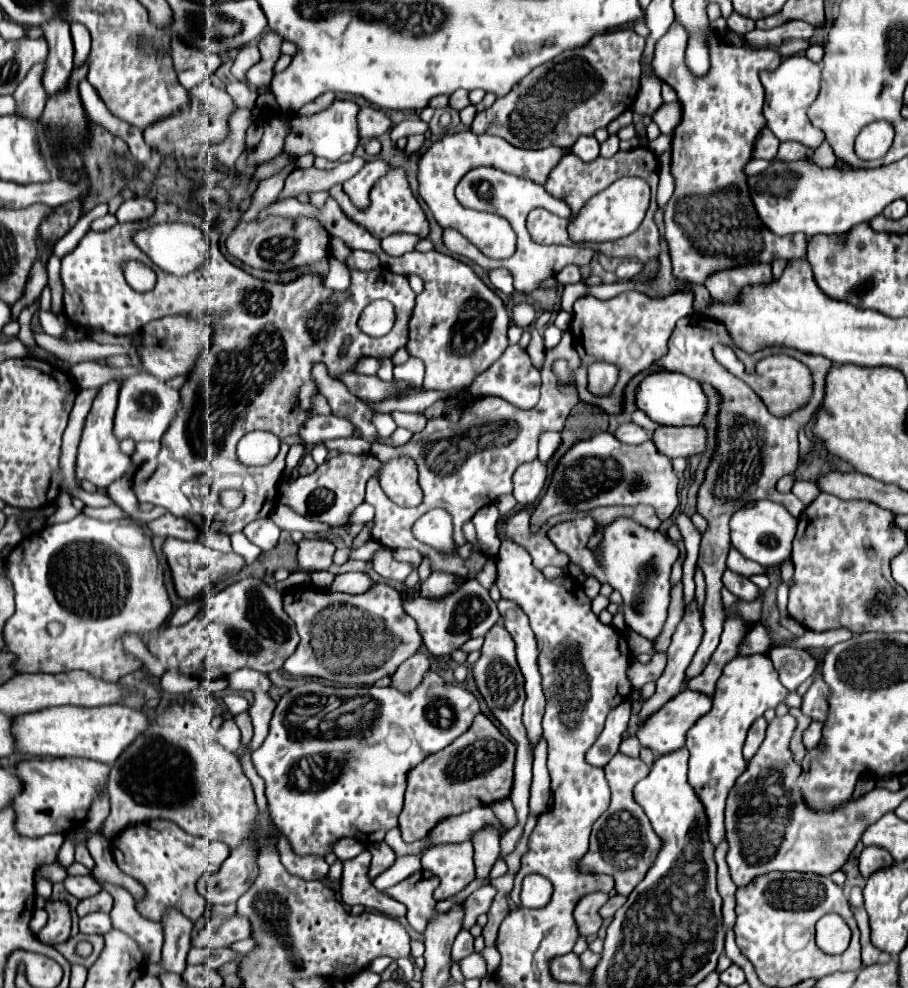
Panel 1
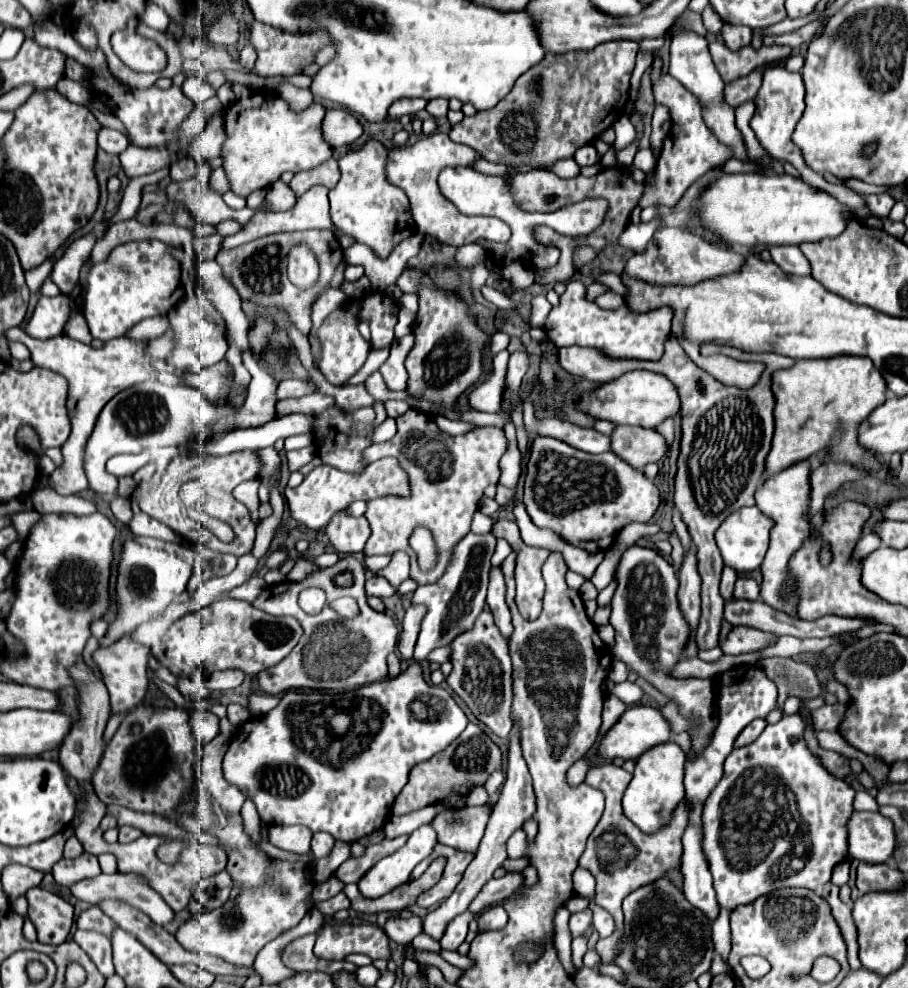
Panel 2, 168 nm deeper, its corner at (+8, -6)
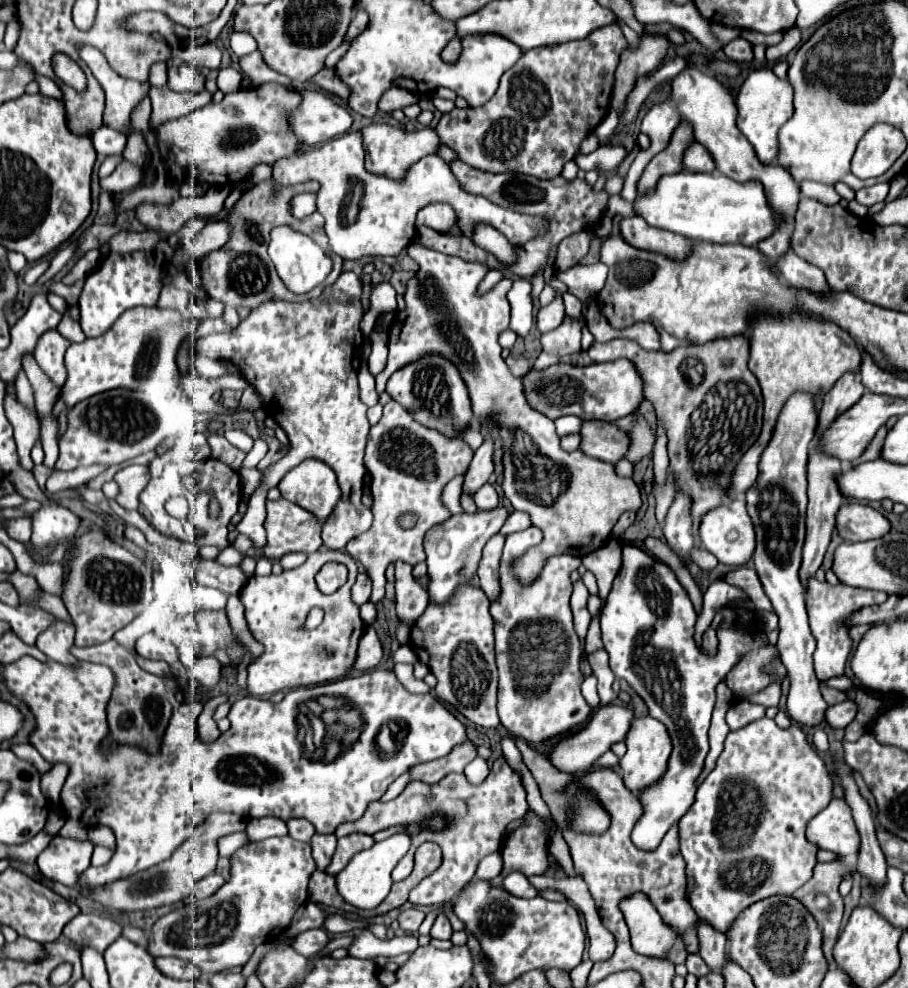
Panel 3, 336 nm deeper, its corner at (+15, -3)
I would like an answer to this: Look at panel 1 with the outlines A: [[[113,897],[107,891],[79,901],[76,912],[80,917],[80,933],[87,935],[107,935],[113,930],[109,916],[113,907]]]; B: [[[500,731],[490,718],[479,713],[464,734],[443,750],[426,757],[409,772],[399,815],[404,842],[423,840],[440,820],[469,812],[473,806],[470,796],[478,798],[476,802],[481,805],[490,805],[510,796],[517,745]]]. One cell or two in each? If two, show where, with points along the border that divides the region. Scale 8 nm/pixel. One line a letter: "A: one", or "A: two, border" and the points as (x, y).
A: two, border (108, 914), (93, 911), (80, 918)
B: one

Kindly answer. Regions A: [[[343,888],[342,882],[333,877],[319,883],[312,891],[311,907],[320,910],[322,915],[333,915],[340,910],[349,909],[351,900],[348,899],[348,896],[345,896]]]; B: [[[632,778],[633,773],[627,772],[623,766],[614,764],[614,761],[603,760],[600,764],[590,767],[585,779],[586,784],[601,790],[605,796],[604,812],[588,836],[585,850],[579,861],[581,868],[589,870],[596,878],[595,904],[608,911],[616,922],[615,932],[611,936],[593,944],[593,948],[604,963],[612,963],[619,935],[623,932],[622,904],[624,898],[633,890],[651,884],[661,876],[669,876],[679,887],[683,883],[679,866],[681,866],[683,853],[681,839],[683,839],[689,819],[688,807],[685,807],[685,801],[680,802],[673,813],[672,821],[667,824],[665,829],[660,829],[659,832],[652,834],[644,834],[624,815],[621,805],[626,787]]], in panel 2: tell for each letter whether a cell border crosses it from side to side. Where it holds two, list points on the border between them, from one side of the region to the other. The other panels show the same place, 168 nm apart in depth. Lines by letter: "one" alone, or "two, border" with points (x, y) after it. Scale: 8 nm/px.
A: two, border (342, 891), (325, 899), (315, 907)
B: one

